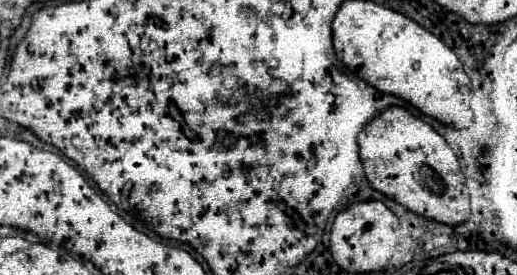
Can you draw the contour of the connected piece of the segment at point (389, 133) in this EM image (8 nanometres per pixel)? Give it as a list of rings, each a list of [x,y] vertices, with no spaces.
[[[391,106],[377,120],[371,122],[371,126],[361,142],[361,158],[363,158],[365,174],[367,174],[367,180],[371,182],[371,186],[375,190],[391,196],[395,202],[399,202],[407,210],[411,210],[419,216],[425,216],[429,220],[435,220],[439,224],[447,224],[447,226],[459,226],[471,218],[467,178],[459,166],[455,150],[427,122],[423,122],[421,118],[415,118],[405,108]]]

